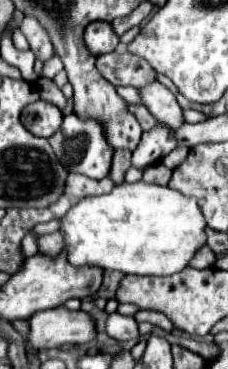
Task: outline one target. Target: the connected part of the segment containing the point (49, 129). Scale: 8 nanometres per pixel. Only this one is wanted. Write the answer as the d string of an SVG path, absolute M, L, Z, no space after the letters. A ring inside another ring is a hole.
M39 99L37 103L31 103L29 107L25 107L25 111L21 113L21 121L33 135L49 139L61 129L63 113L55 105Z

